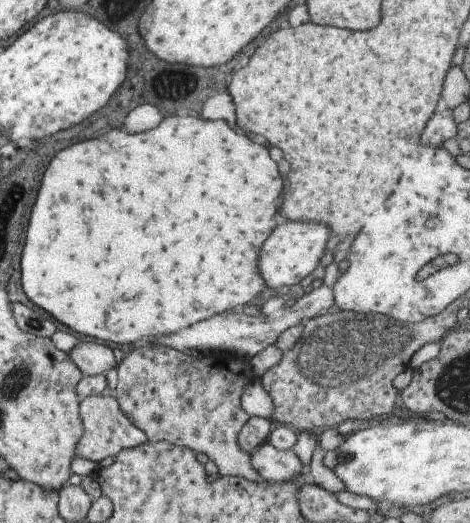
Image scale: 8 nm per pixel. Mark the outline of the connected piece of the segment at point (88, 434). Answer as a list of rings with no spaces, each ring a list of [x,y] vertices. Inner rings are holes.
[[[85,397],[78,403],[78,415],[81,421],[82,435],[75,445],[75,456],[85,459],[92,468],[97,467],[106,457],[116,457],[119,451],[137,447],[145,443],[143,431],[133,426],[119,410],[119,405],[111,397]]]

